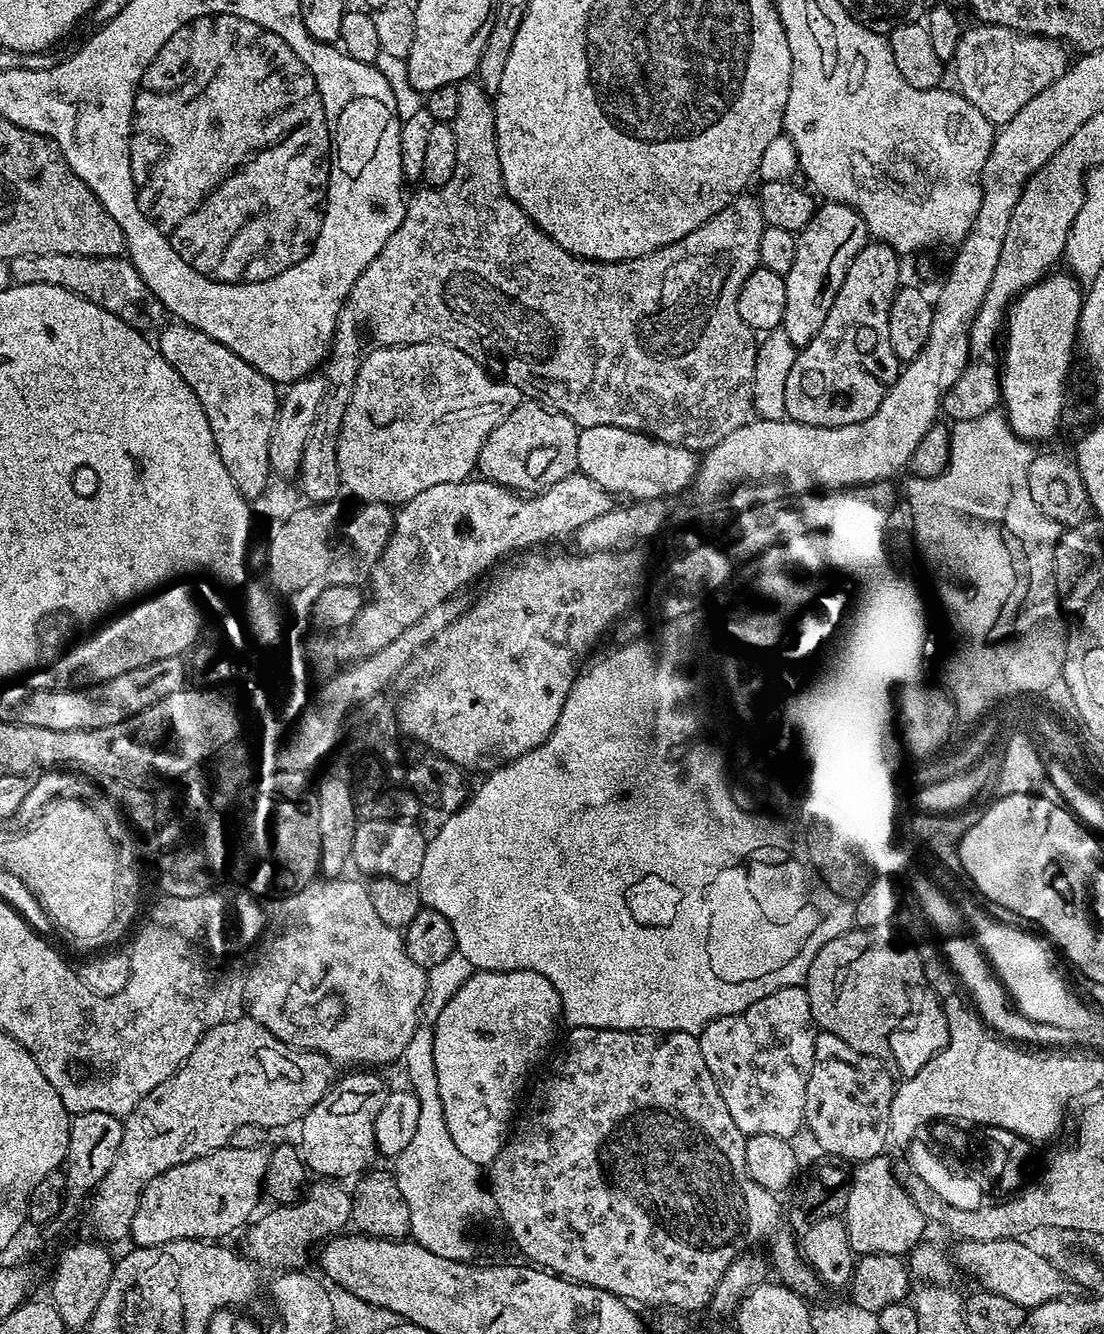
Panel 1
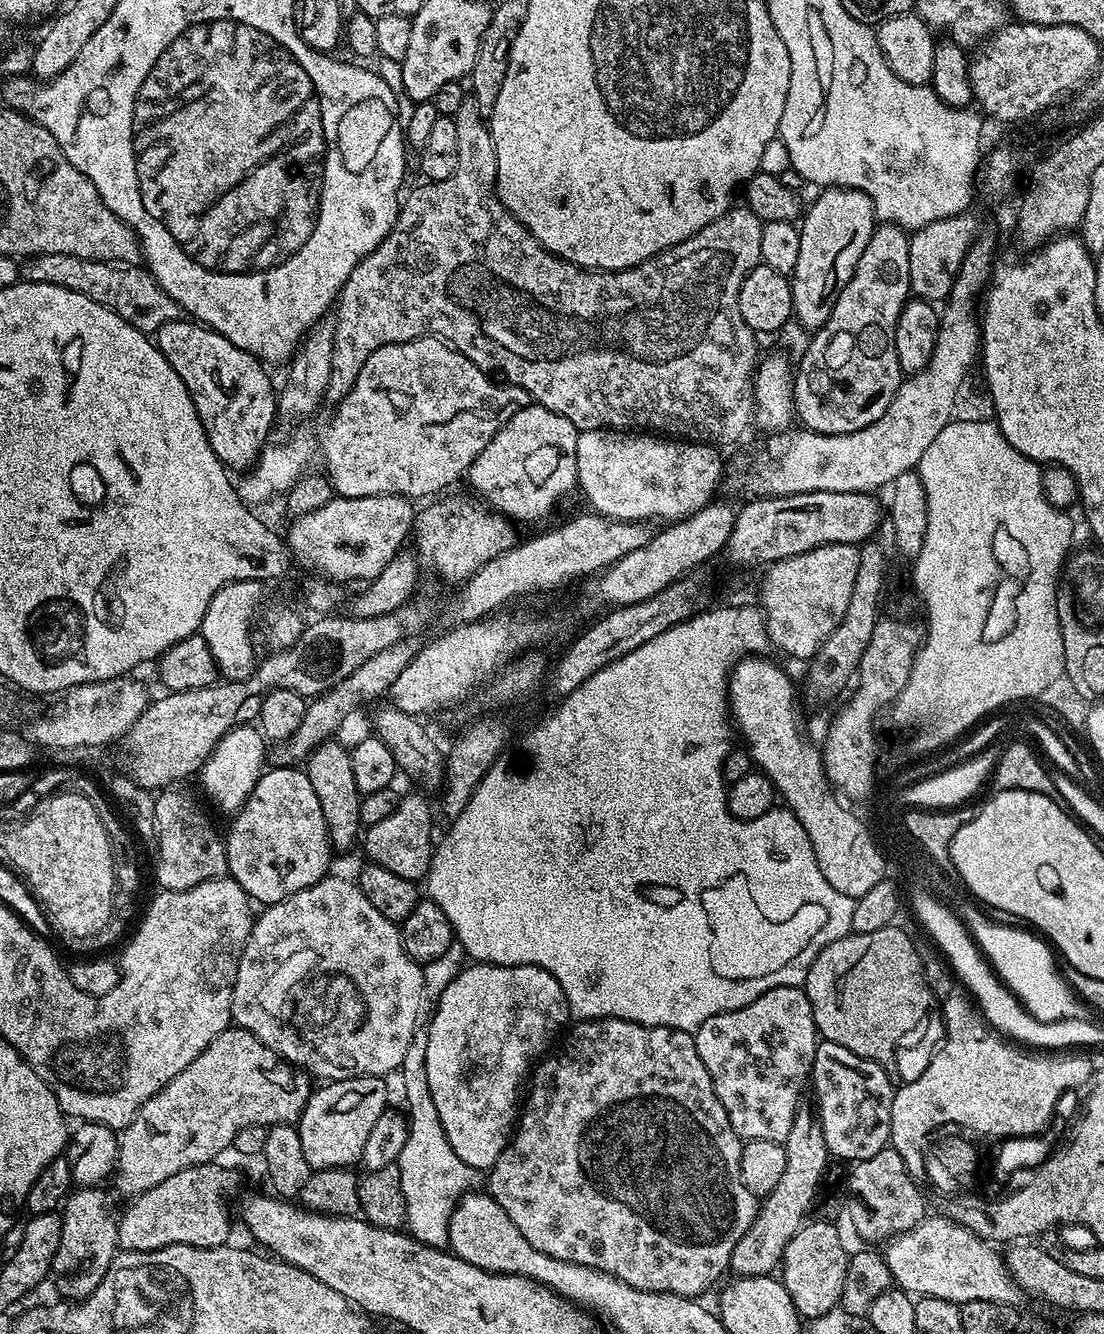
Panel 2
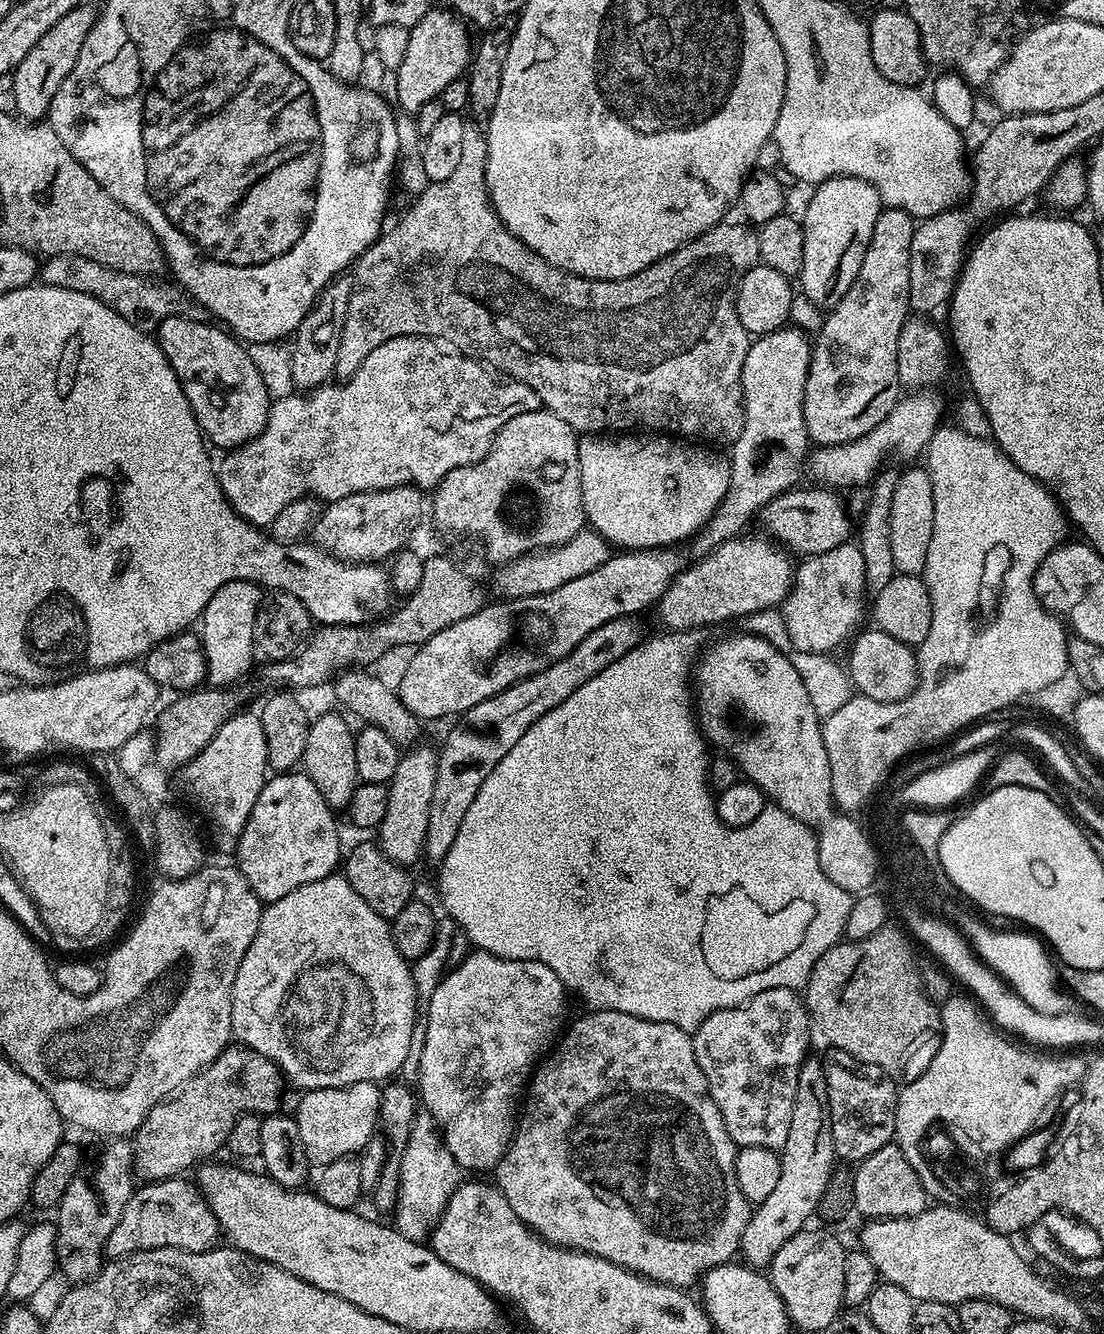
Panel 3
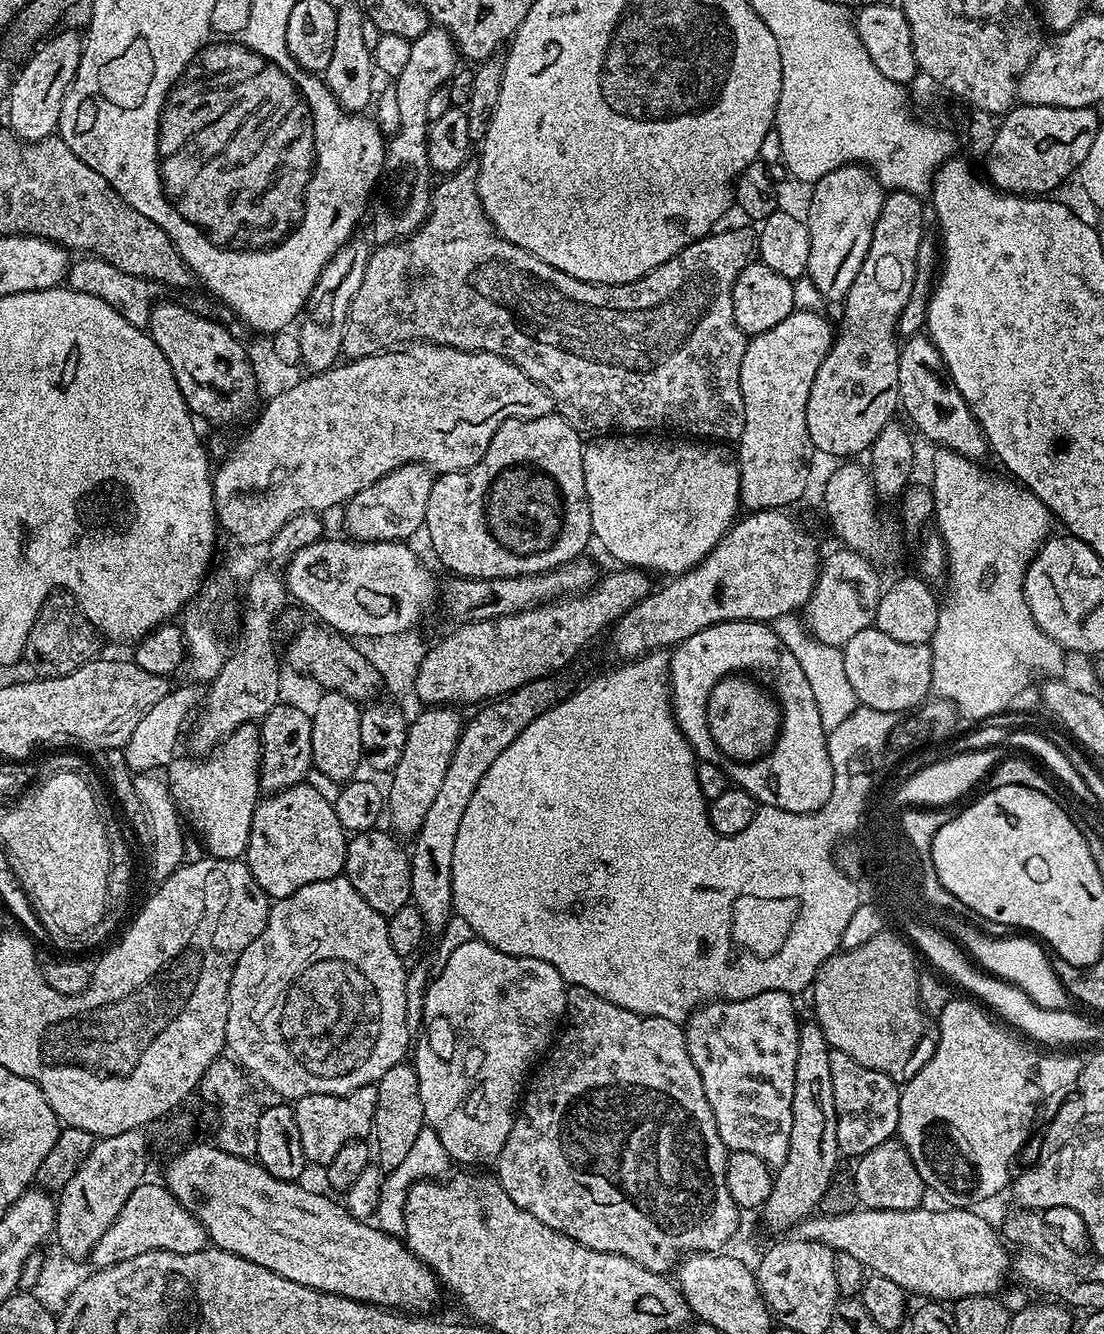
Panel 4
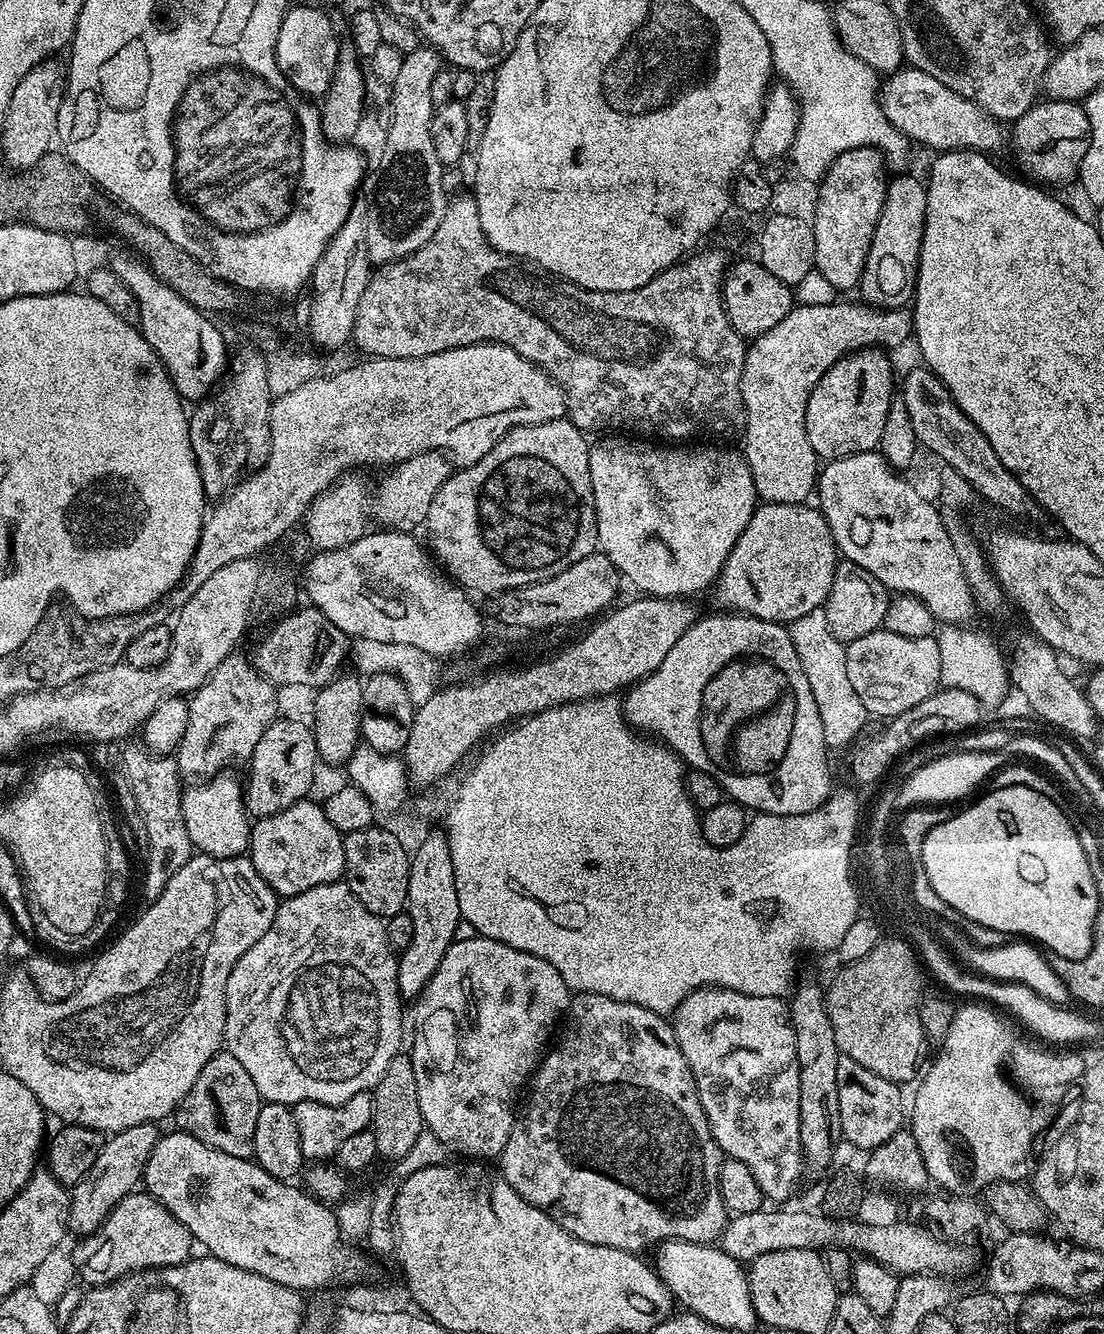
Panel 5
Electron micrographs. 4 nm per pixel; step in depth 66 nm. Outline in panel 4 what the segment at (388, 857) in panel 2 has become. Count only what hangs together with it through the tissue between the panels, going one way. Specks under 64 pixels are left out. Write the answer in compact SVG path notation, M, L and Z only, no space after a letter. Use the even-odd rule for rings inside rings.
M430 706L419 714L414 722L407 725L404 750L391 775L390 786L386 790L386 812L395 833L414 836L422 826L422 818L430 810L431 803L438 796L443 775L449 768L462 727L462 719L457 709L450 706Z

